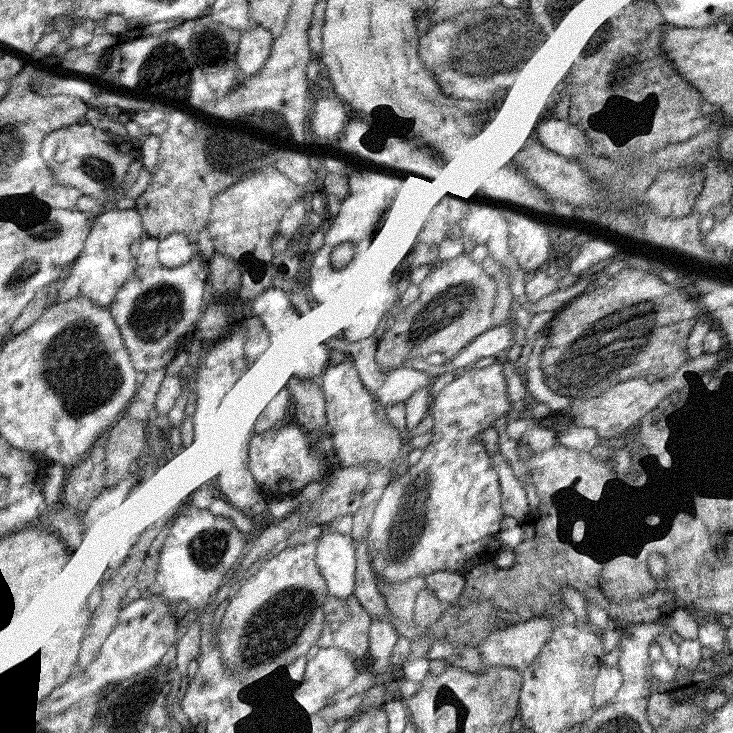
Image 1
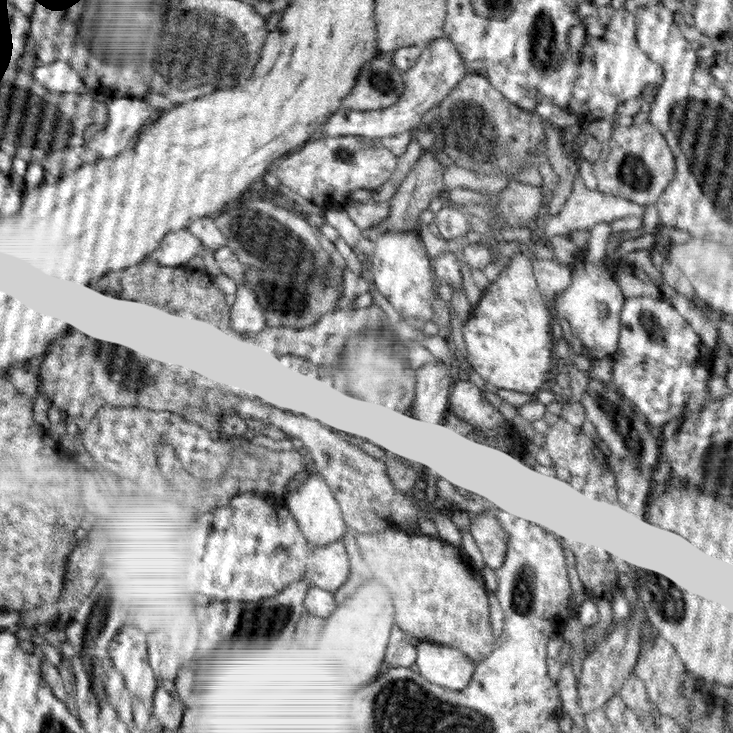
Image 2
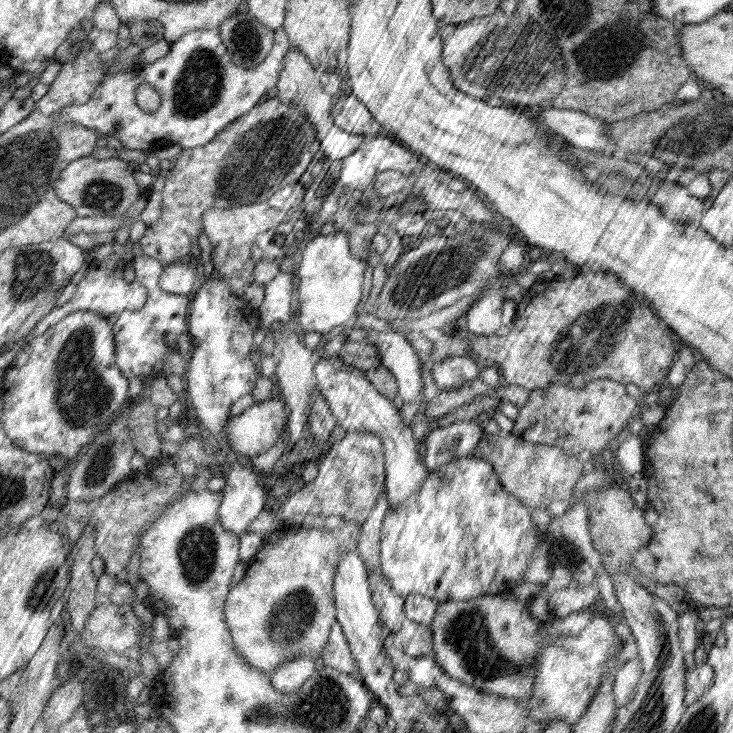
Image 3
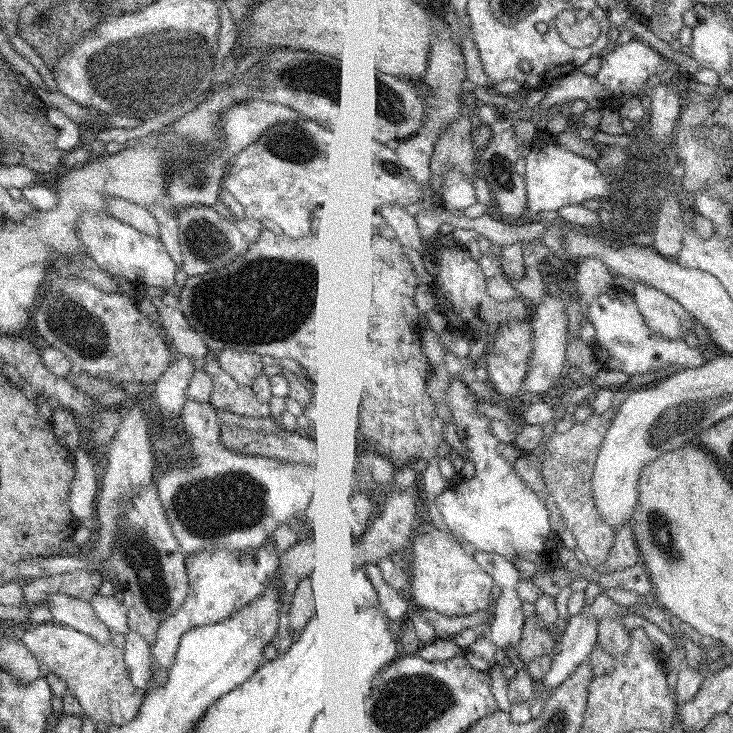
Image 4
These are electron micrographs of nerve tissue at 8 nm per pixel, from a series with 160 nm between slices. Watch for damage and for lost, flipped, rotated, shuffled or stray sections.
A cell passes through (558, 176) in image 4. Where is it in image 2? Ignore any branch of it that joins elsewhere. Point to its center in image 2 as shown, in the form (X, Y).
(508, 339)

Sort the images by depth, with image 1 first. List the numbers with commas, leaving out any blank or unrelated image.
1, 3, 2, 4

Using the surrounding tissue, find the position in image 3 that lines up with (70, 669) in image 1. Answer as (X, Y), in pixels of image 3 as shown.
(26, 649)

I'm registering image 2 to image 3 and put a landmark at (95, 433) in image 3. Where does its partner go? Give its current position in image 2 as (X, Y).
(636, 417)

